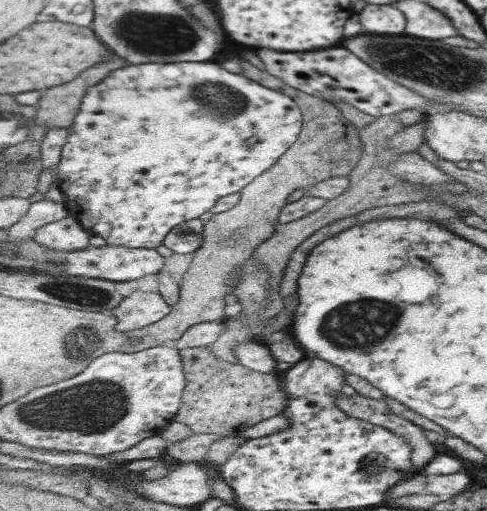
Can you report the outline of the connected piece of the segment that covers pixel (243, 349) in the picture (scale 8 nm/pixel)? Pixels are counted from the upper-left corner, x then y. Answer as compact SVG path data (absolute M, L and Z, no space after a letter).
M248 342L248 343L240 343L235 346L235 355L239 358L239 365L244 365L249 369L253 369L254 371L268 373L268 374L276 374L278 369L276 369L277 360L271 353L269 349L269 345L260 342Z

